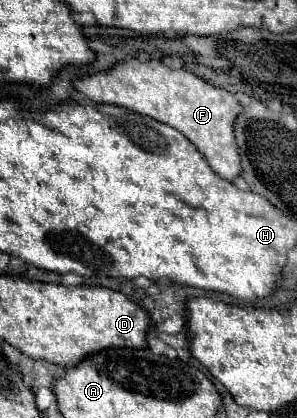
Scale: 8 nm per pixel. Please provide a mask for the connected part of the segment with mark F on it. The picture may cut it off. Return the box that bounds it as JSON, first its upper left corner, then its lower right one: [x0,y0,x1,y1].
[74,59,242,179]

